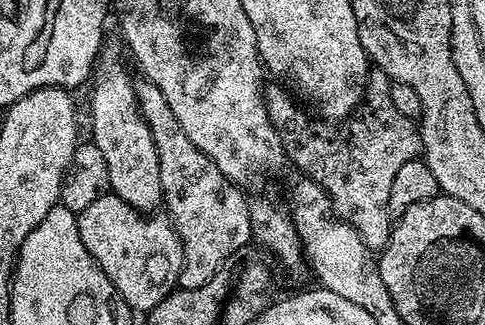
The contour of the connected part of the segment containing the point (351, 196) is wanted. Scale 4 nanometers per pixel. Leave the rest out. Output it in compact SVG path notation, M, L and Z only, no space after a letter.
M372 70L367 76L363 102L359 104L354 114L338 125L312 117L282 86L271 85L275 87L268 86L265 91L267 112L283 142L284 156L290 162L292 159L303 170L302 174L306 178L312 179L323 188L325 194L331 199L332 212L350 223L351 228L361 237L361 241L365 241L365 245L372 249L384 247L391 233L393 219L387 214L387 206L389 205L389 185L393 185L393 177L397 177L397 172L401 169L401 165L405 165L405 161L418 159L421 155L420 128L416 120L401 117L401 112L395 108L389 97L391 85L392 80L387 78L384 71Z

